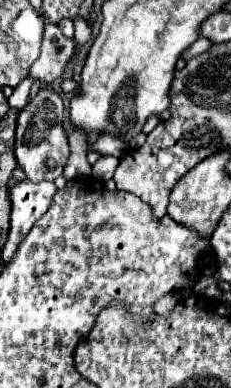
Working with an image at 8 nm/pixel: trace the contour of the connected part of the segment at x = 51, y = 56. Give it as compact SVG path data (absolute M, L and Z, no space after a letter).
M46 23L42 53L32 63L28 77L32 77L38 83L54 83L56 79L62 77L72 53L74 53L74 41L64 37L58 25Z

